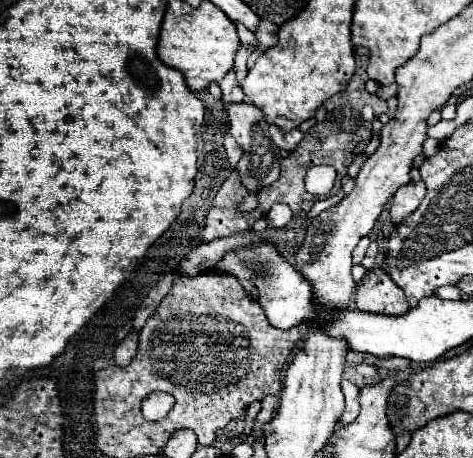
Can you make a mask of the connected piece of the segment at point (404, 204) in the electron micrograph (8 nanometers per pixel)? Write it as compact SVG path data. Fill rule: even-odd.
M411 169L411 181L407 185L403 185L391 199L393 225L399 225L401 221L405 221L405 217L409 217L419 207L423 197L425 197L423 179L419 177L417 169Z

